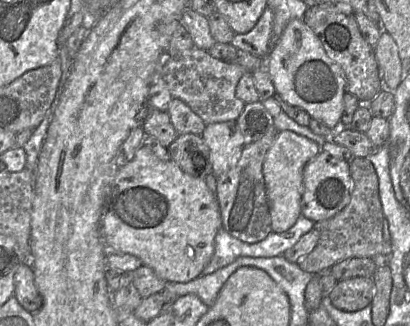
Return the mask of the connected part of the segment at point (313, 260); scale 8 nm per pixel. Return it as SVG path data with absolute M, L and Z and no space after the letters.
M353 158L349 163L353 190L349 203L336 215L315 222L319 233L316 247L297 262L305 272L322 274L332 266L350 258L372 258L382 254L384 248L383 222L385 219L379 195L379 180L375 168L367 158Z

